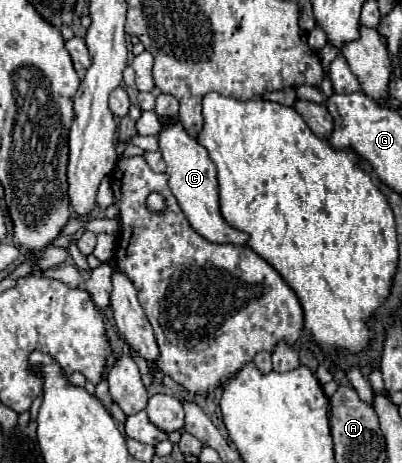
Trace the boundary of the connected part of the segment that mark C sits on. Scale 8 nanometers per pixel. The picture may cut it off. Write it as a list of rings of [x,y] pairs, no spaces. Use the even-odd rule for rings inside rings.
[[[165,118],[161,124],[161,132],[157,134],[159,150],[163,154],[163,160],[167,162],[167,174],[169,174],[169,188],[175,194],[187,222],[193,226],[197,234],[207,238],[209,242],[217,244],[247,244],[249,236],[241,230],[231,228],[221,212],[219,212],[219,196],[217,196],[217,172],[215,164],[207,154],[207,148],[201,146],[195,138],[191,138],[179,118]]]

